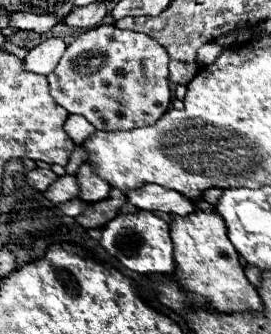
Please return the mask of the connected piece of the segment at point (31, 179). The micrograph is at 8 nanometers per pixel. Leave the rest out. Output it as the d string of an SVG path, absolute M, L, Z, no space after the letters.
M34 169L26 173L26 177L28 177L28 183L38 191L46 191L58 179L58 175L52 169Z

